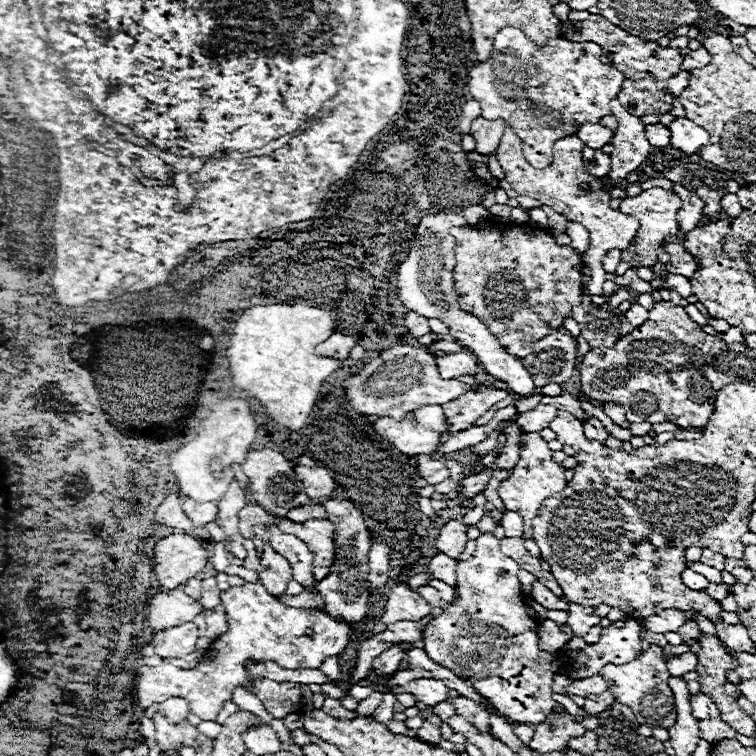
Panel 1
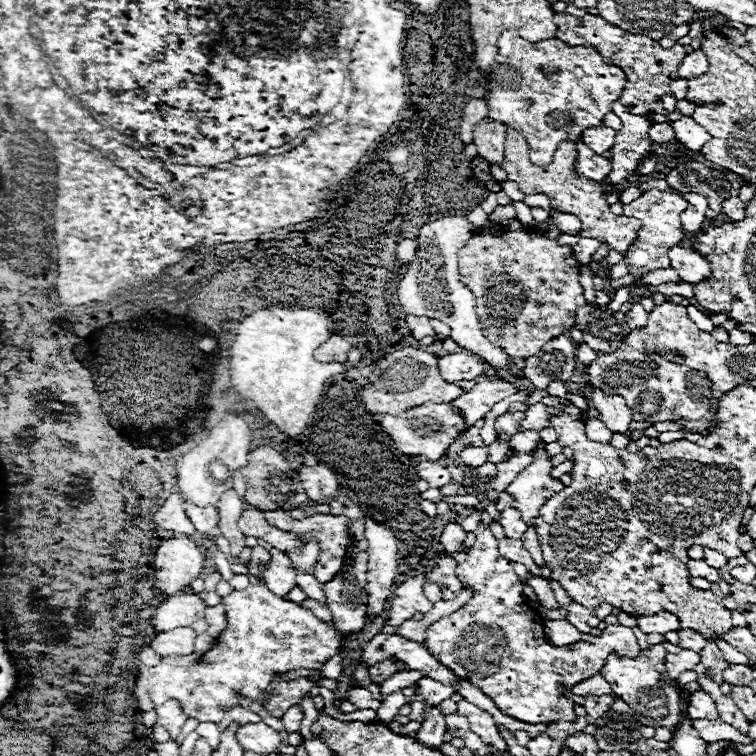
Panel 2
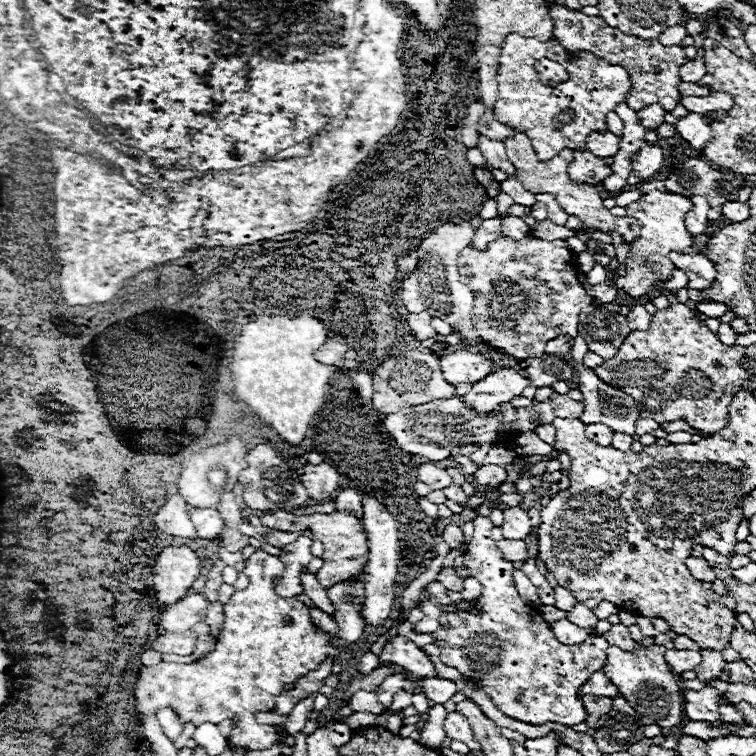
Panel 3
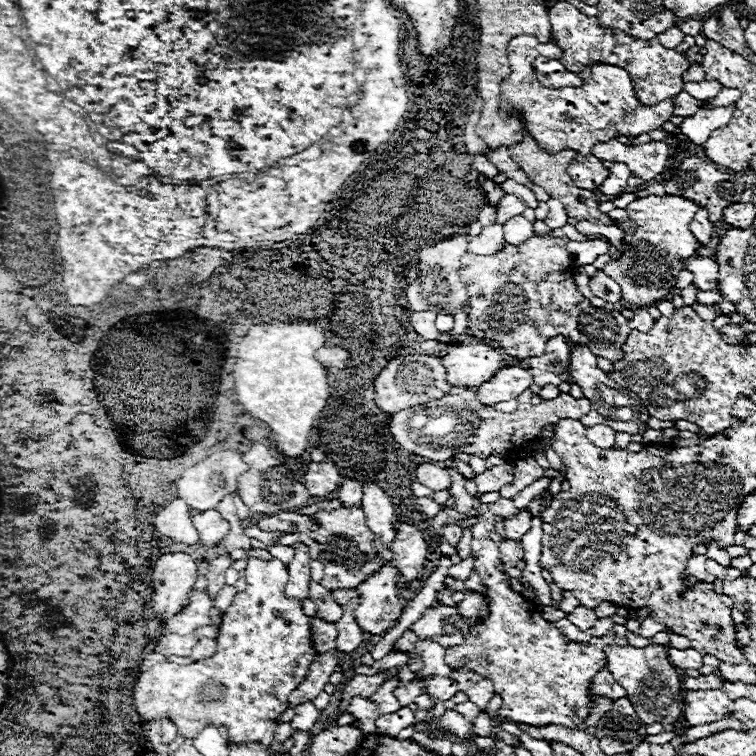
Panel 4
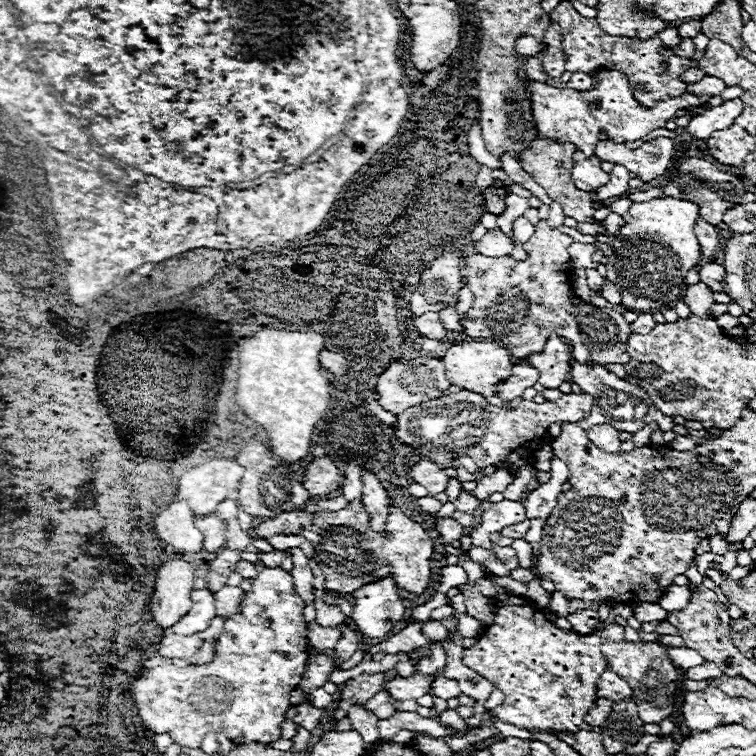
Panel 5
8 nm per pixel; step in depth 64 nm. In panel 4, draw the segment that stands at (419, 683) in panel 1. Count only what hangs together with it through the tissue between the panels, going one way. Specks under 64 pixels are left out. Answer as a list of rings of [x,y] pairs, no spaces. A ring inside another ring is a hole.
[[[434,676],[426,678],[426,694],[430,694],[434,700],[450,700],[458,692],[458,684],[452,678]]]

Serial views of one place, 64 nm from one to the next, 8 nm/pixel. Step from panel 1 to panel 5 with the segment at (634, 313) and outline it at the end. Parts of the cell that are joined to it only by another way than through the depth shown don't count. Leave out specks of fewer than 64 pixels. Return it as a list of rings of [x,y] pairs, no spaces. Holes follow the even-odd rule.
[[[640,312],[638,318],[630,324],[630,330],[632,330],[634,334],[648,334],[648,330],[654,330],[654,326],[656,326],[656,322],[654,322],[652,314]]]

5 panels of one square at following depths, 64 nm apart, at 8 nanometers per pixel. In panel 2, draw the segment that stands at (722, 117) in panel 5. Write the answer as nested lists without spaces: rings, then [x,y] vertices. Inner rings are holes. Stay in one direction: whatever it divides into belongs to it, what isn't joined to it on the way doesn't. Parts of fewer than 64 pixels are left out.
[[[682,116],[680,120],[670,124],[676,132],[676,140],[680,140],[688,150],[702,150],[702,146],[710,140],[710,134],[704,130],[704,126],[700,126],[694,118],[690,116]]]

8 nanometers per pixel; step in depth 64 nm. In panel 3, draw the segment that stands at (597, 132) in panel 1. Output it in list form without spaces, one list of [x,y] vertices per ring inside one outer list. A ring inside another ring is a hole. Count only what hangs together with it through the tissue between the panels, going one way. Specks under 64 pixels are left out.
[[[612,132],[606,134],[590,134],[588,138],[588,150],[600,158],[608,158],[608,156],[616,156],[620,150],[620,142],[618,136],[614,136]]]

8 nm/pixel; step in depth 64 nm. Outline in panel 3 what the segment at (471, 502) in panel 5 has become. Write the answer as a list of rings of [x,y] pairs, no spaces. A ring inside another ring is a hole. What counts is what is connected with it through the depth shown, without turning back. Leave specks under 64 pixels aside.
[[[452,484],[452,486],[448,486],[448,488],[444,490],[444,494],[446,494],[446,498],[448,498],[448,500],[454,500],[454,502],[456,502],[456,504],[460,504],[462,508],[466,508],[466,500],[468,500],[468,496],[464,494],[462,486]]]

